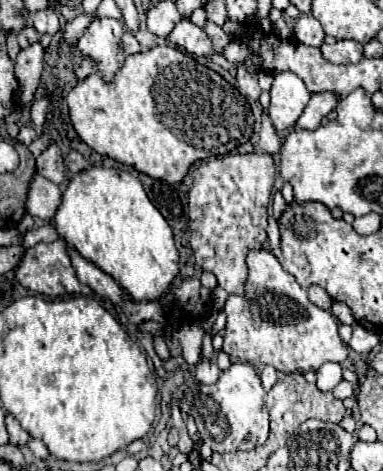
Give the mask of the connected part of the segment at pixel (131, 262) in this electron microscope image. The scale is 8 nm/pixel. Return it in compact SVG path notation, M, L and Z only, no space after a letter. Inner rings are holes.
M90 166L78 172L64 190L54 224L68 244L110 274L136 302L160 298L178 274L172 230L146 196L140 180L126 170Z

